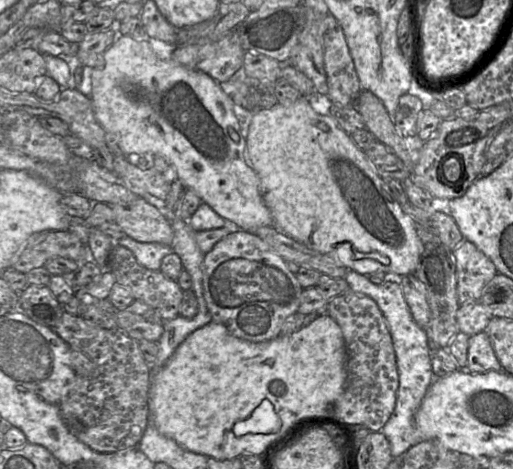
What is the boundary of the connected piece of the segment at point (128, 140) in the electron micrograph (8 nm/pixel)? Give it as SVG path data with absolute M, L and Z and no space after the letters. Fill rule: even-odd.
M120 35L105 51L102 58L102 67L92 69L92 92L90 100L95 117L104 130L113 137L125 155L151 153L163 156L174 167L178 179L187 189L193 189L202 201L207 203L218 215L226 221L234 223L243 231L254 233L260 227L273 226L272 215L264 204L260 193L258 176L249 166L246 140L241 133L241 128L234 111L233 100L222 90L220 83L202 71L189 69L172 59L160 58L155 53L148 39L135 40L127 35Z

